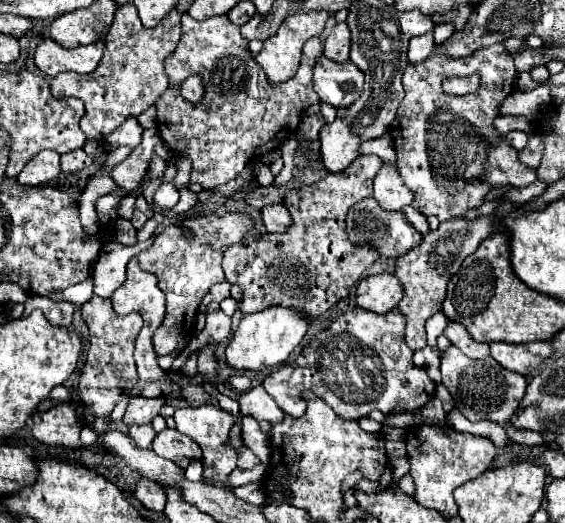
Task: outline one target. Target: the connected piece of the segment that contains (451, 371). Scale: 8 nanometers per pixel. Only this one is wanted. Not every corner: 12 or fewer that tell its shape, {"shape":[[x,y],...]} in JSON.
{"shape":[[442,353],[442,385],[468,421],[494,421],[522,445],[540,433],[508,419],[526,391],[524,375],[492,357]]}

